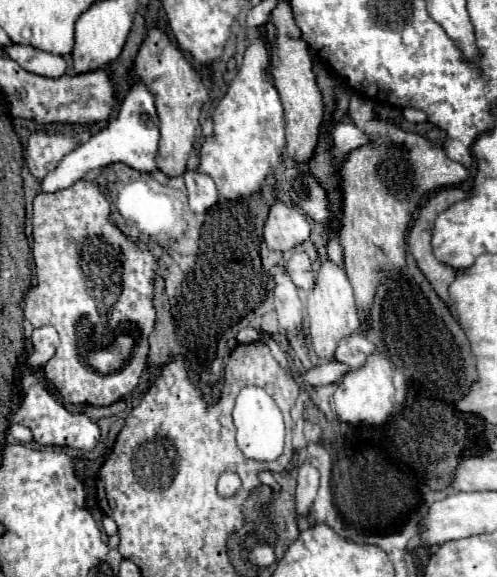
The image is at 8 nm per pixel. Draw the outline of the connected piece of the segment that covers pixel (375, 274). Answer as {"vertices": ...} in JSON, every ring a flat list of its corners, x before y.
{"vertices":[[359,95,351,97,349,117,369,137,369,143,353,149,339,169,343,191,339,245,355,301,361,309,361,319,365,319,373,307,377,287,381,287,393,271,405,267,405,231,413,211,423,203,421,195,465,181,469,171,449,159,441,147,435,147,423,135,403,131,393,123,377,119,371,103]]}

